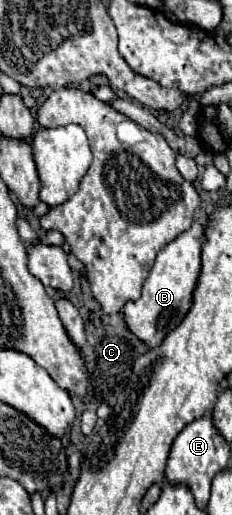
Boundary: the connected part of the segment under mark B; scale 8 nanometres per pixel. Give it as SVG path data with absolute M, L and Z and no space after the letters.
M195 222L187 232L183 232L179 238L175 238L157 254L155 264L143 282L141 298L129 300L125 304L123 308L125 324L149 348L159 346L163 342L163 336L167 336L167 332L171 332L171 328L175 328L187 314L187 308L191 306L191 292L195 290L195 280L199 276L201 246L203 246L203 226Z

